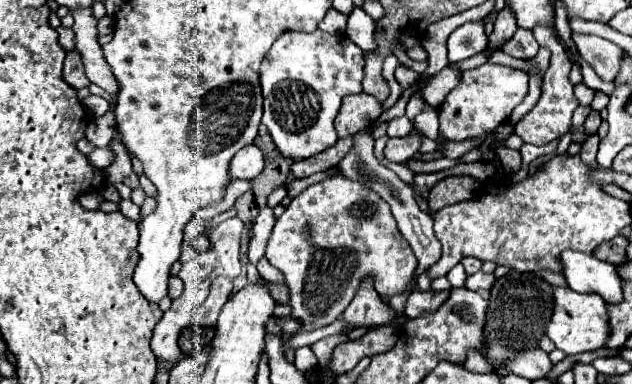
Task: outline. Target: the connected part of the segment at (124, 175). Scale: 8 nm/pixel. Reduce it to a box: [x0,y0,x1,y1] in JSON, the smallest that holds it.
[106,142,140,186]

